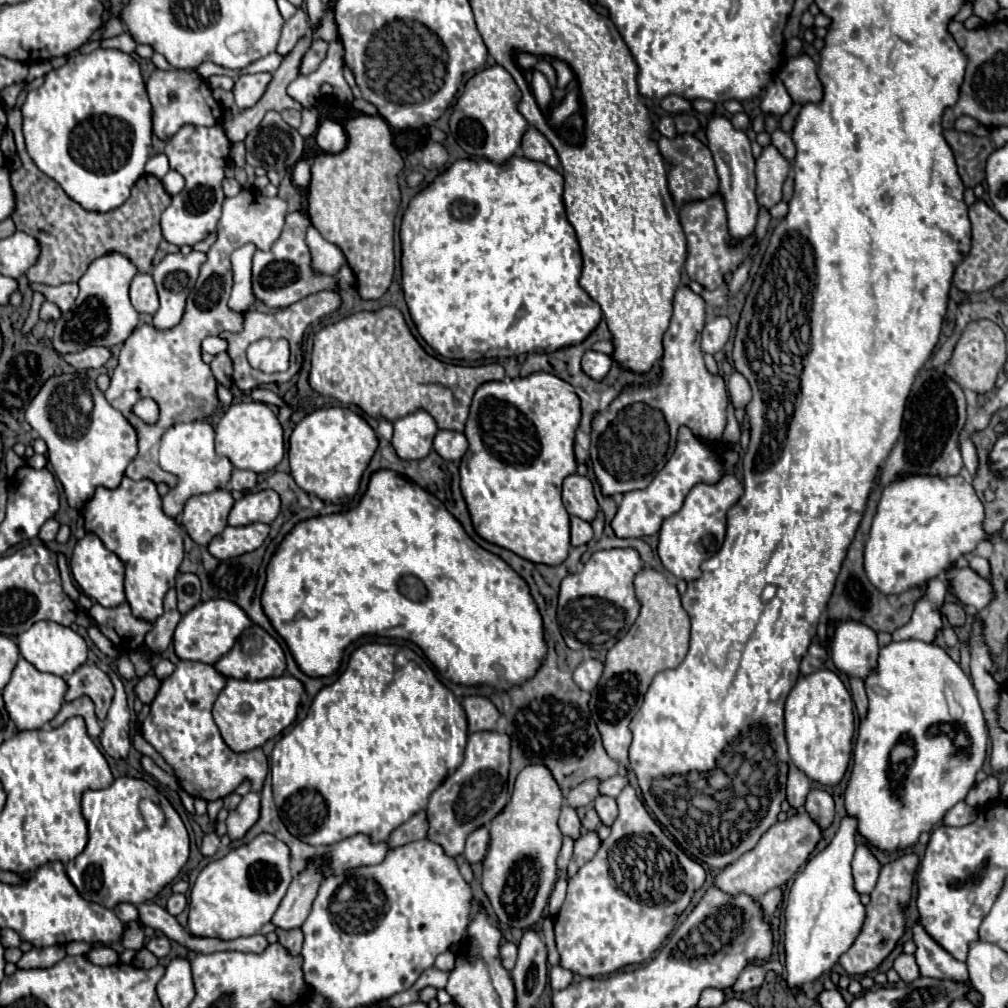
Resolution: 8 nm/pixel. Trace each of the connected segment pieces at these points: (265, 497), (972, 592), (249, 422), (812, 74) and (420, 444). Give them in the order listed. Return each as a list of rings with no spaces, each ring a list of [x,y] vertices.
[[[262,490],[240,498],[228,518],[230,526],[248,526],[254,522],[272,524],[280,512],[280,496],[274,490]]]
[[[956,564],[946,572],[946,578],[954,578],[954,596],[966,606],[982,610],[994,600],[992,584],[980,578],[972,568],[960,568]]]
[[[232,404],[216,426],[216,452],[226,456],[240,470],[266,474],[284,458],[284,430],[276,414],[266,404]]]
[[[806,54],[790,58],[780,72],[780,80],[784,82],[792,100],[798,104],[816,104],[822,100],[822,82],[818,78],[818,66]]]
[[[416,410],[392,424],[392,446],[400,458],[420,460],[432,450],[432,440],[438,432],[438,426],[426,410]]]

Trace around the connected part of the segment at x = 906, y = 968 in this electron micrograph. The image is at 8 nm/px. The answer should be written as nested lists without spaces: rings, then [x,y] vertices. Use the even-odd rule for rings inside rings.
[[[902,954],[902,956],[894,962],[894,970],[898,972],[898,976],[900,976],[906,984],[914,982],[914,980],[920,976],[918,964],[916,964],[914,956],[910,956],[910,954]]]

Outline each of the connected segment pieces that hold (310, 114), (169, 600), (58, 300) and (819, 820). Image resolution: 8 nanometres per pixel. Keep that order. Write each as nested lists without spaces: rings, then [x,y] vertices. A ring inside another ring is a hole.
[[[306,108],[302,110],[302,126],[298,128],[298,132],[308,138],[318,130],[318,112],[314,108]]]
[[[170,588],[164,596],[164,614],[154,622],[152,630],[146,634],[146,646],[156,654],[164,652],[172,642],[178,622],[180,622],[180,612],[176,608],[176,590]]]
[[[68,282],[68,284],[60,284],[60,286],[42,286],[42,284],[32,284],[32,290],[38,290],[46,296],[48,302],[56,304],[62,312],[70,310],[70,306],[74,304],[76,296],[78,296],[78,284],[76,282]]]
[[[810,790],[804,808],[810,814],[810,818],[818,824],[818,828],[822,832],[826,828],[830,828],[830,824],[834,820],[834,800],[832,800],[832,796],[828,792],[824,792],[824,790]]]

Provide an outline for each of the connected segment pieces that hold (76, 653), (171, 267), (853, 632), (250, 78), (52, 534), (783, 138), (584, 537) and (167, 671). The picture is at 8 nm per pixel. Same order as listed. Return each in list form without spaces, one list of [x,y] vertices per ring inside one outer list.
[[[36,622],[30,630],[18,636],[18,648],[20,648],[20,654],[32,666],[36,666],[42,672],[56,674],[56,676],[72,674],[80,664],[86,662],[86,656],[88,656],[84,638],[78,632],[74,632],[72,628],[66,628],[56,622]]]
[[[202,252],[190,254],[168,254],[164,260],[152,268],[152,278],[158,288],[160,308],[154,314],[154,326],[168,330],[176,326],[184,314],[184,302],[198,280],[200,264],[206,260]]]
[[[846,622],[834,632],[834,642],[830,646],[834,666],[846,676],[866,680],[876,668],[878,660],[878,640],[874,630],[862,626],[860,622]]]
[[[244,74],[236,78],[236,86],[234,86],[236,106],[242,110],[252,108],[266,92],[270,78],[272,78],[270,74]]]
[[[50,518],[50,520],[46,520],[46,522],[44,522],[44,526],[40,528],[38,538],[40,538],[42,542],[50,542],[50,540],[54,540],[54,538],[56,538],[58,528],[60,528],[60,524],[58,524],[54,518]]]
[[[780,128],[772,132],[772,144],[778,148],[778,152],[788,160],[788,162],[794,162],[794,156],[796,156],[796,148],[794,148],[794,142],[790,138],[790,134],[782,132]]]
[[[570,518],[570,526],[572,526],[572,546],[580,546],[580,544],[588,544],[594,536],[592,526],[580,518]]]
[[[162,658],[162,660],[156,664],[156,668],[154,668],[154,674],[156,674],[158,680],[168,678],[172,672],[174,672],[174,664],[172,664],[170,660],[164,660],[164,658]]]

